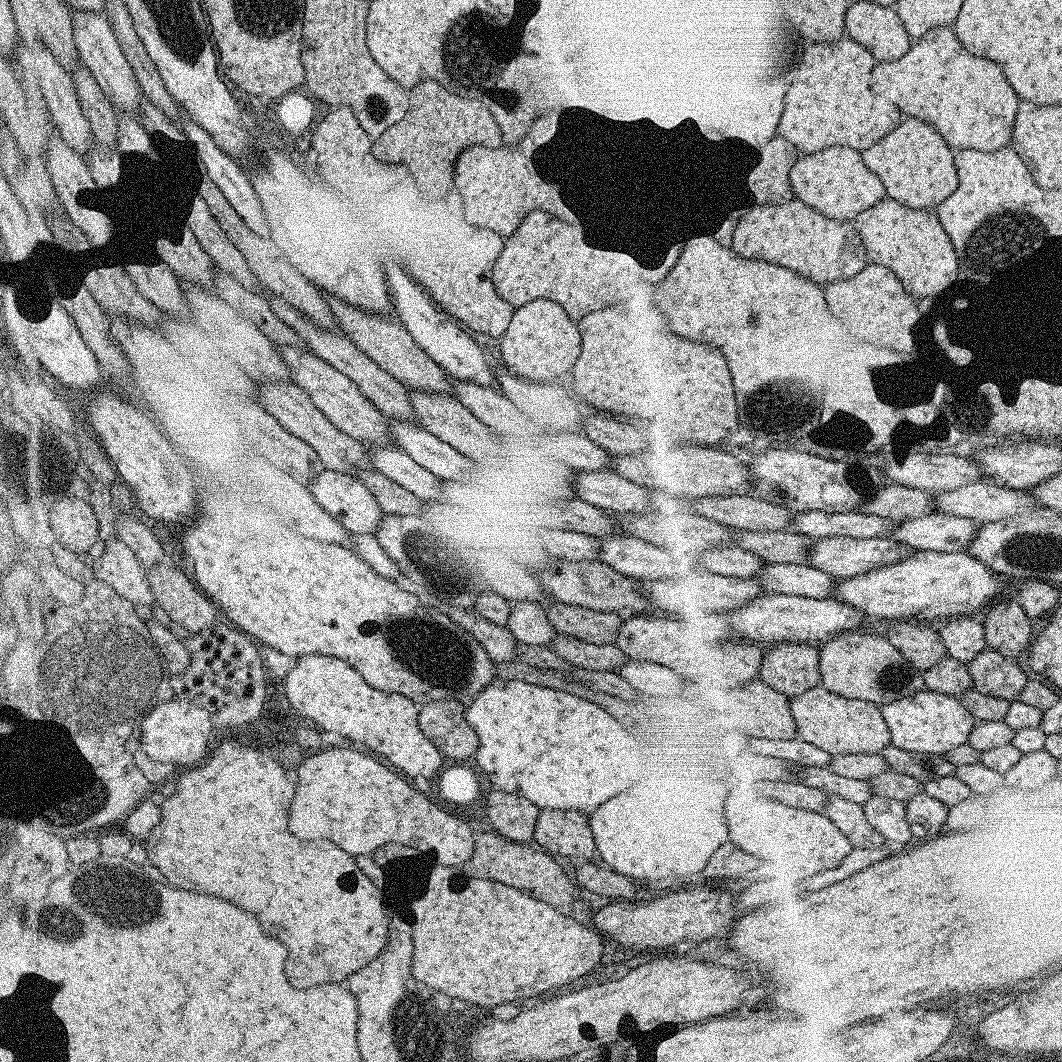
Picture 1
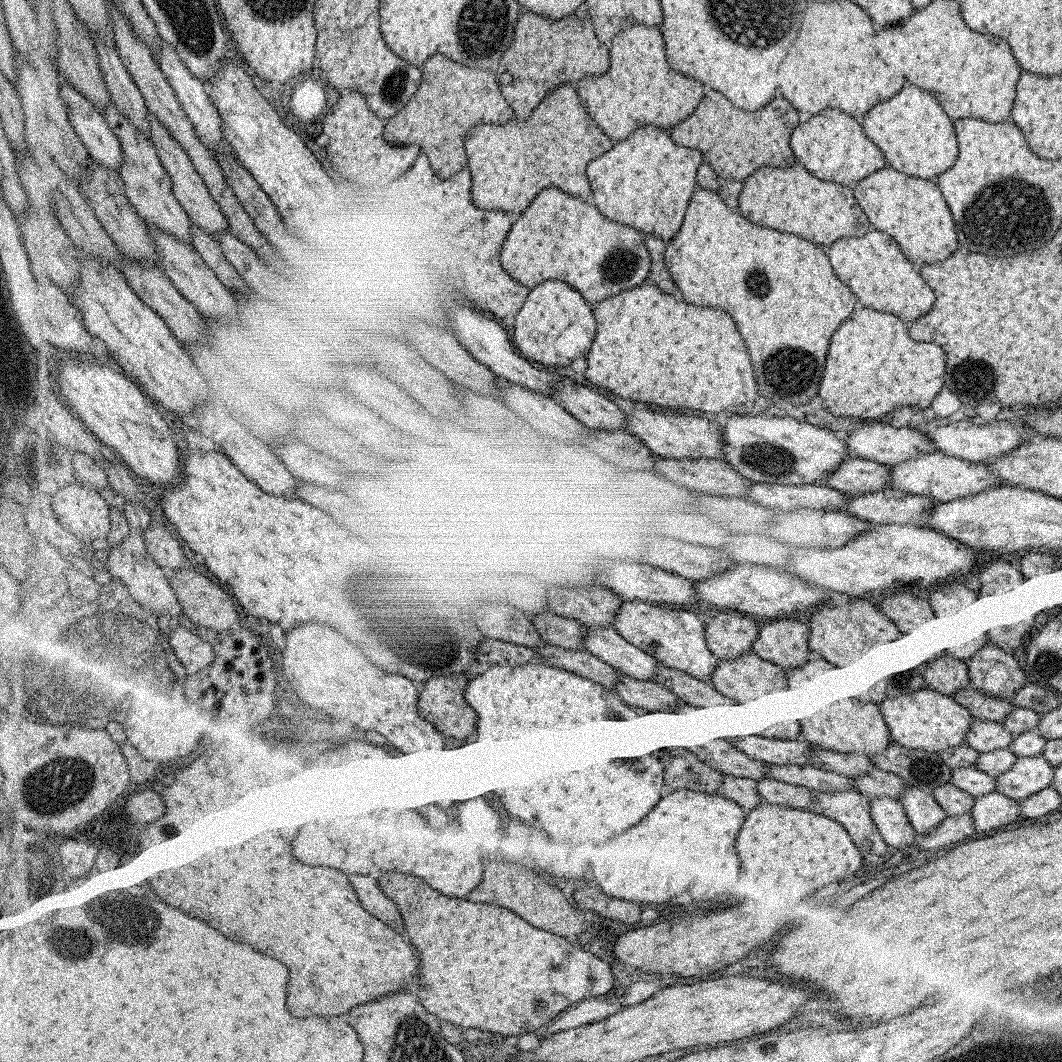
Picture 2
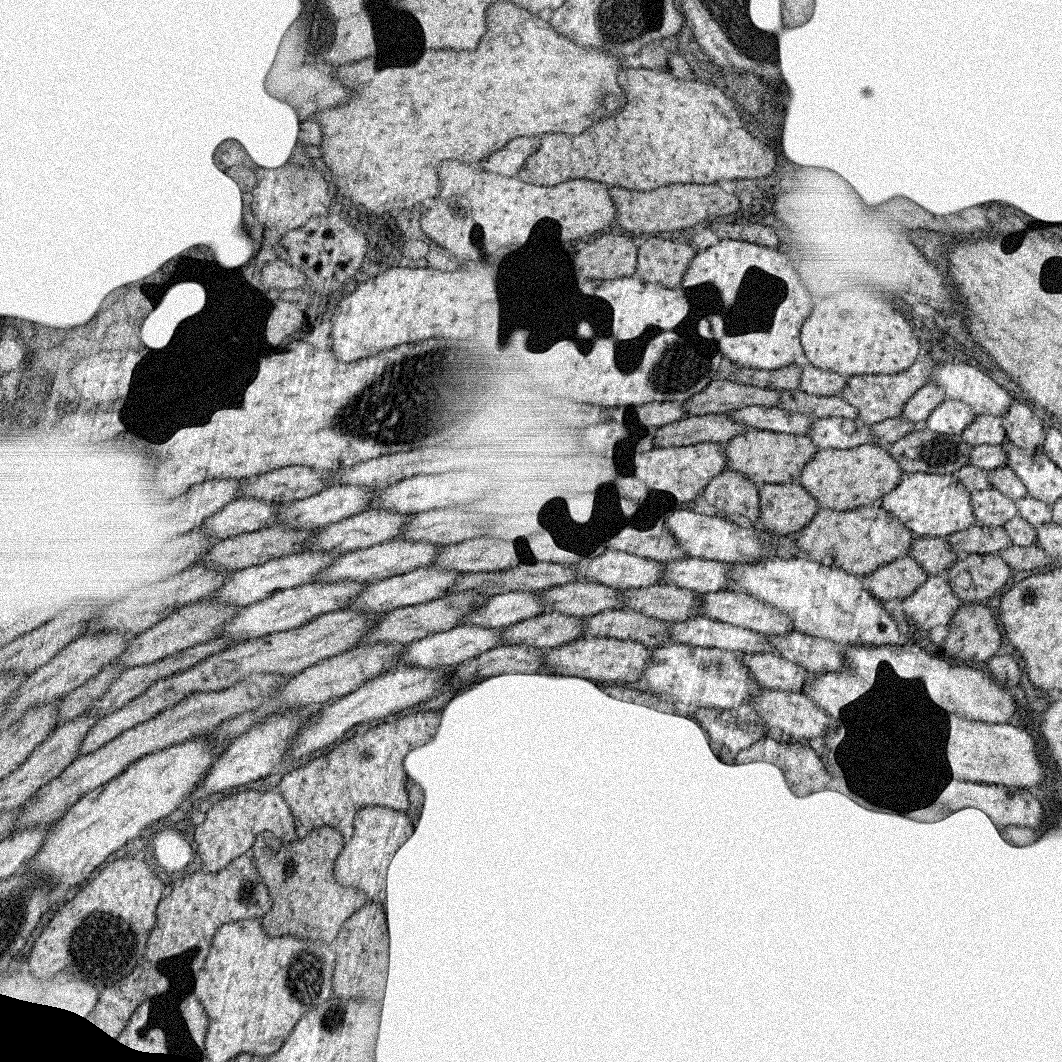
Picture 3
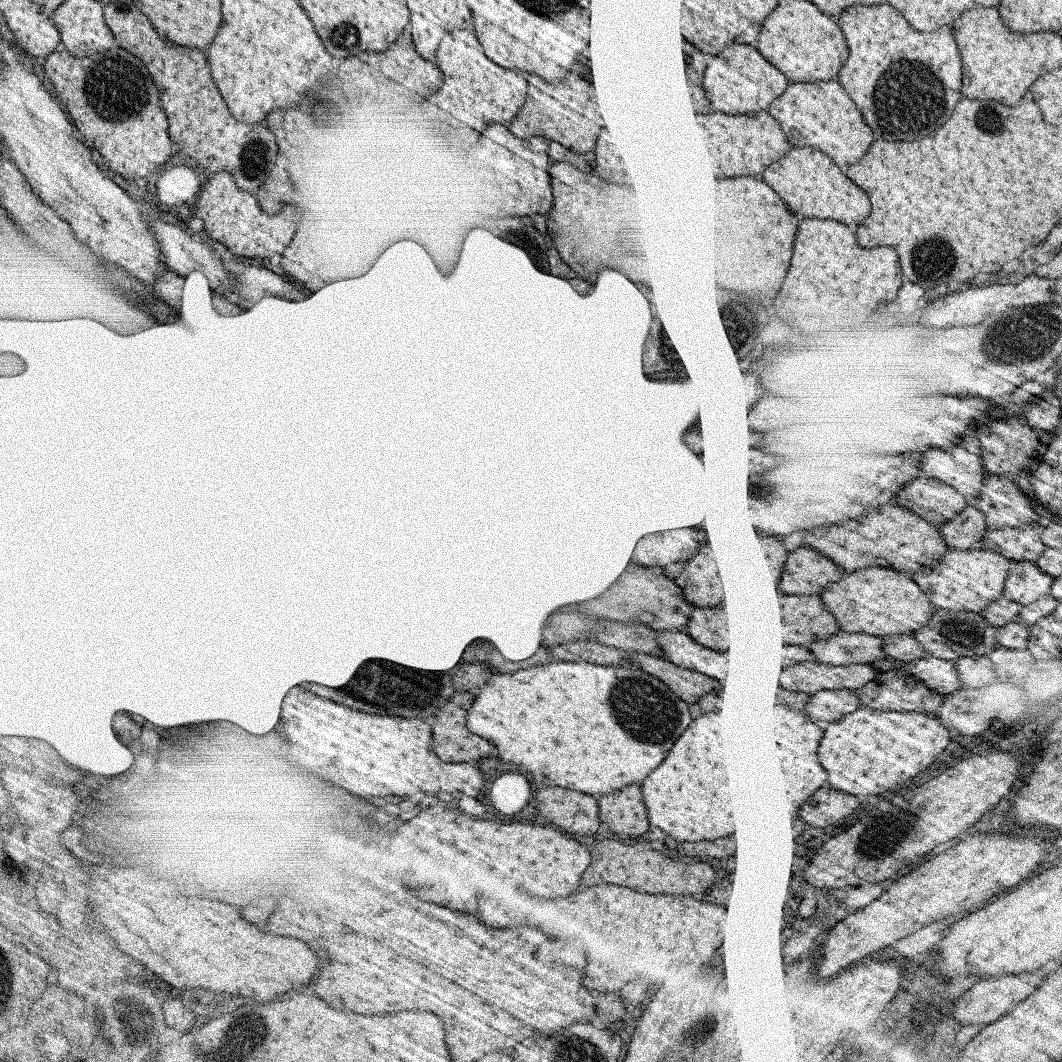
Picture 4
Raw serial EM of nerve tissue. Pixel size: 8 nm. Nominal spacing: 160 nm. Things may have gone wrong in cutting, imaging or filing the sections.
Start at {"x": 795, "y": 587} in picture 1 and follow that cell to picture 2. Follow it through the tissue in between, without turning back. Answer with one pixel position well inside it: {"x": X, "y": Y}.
{"x": 761, "y": 549}

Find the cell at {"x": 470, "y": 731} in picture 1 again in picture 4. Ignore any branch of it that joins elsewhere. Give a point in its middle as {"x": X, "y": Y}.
{"x": 453, "y": 742}

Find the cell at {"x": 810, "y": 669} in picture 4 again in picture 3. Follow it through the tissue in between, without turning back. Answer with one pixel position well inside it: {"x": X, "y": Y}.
{"x": 799, "y": 400}

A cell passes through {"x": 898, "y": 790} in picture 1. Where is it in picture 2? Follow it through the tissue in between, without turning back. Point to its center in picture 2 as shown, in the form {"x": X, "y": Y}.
{"x": 877, "y": 785}

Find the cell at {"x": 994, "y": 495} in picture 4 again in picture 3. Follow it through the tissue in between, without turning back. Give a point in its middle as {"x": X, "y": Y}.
{"x": 976, "y": 577}

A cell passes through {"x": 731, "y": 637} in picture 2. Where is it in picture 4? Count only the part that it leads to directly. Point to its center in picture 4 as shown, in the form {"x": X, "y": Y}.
{"x": 707, "y": 580}

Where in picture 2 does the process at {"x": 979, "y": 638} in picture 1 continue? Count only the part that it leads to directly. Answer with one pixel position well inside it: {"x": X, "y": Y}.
{"x": 955, "y": 607}

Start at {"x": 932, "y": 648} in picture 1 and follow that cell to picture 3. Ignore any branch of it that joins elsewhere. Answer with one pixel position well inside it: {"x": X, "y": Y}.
{"x": 899, "y": 579}

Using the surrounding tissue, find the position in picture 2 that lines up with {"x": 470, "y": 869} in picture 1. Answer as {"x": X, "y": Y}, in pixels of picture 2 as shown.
{"x": 467, "y": 897}

